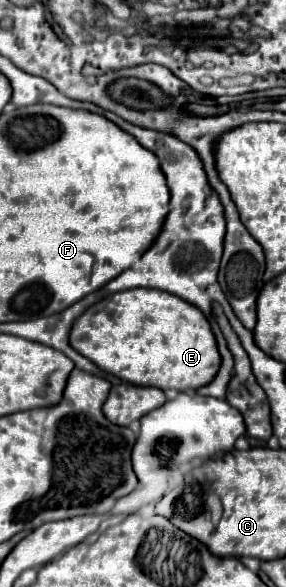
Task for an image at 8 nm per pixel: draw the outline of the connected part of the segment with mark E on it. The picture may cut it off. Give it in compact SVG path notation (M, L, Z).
M159 289L119 291L91 305L69 331L69 345L101 371L133 385L195 391L219 371L217 343L205 315Z

